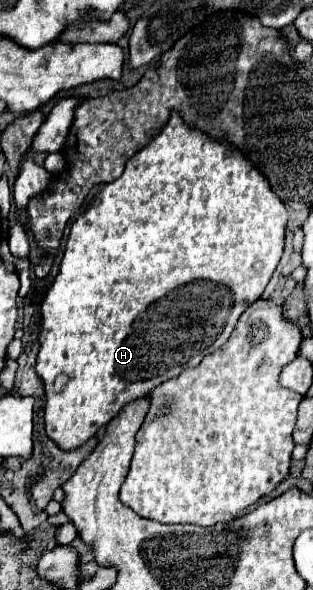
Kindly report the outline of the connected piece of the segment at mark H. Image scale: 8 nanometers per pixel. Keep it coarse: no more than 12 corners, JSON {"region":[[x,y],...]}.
{"region":[[167,125],[75,219],[35,371],[65,451],[223,347],[287,209]]}

